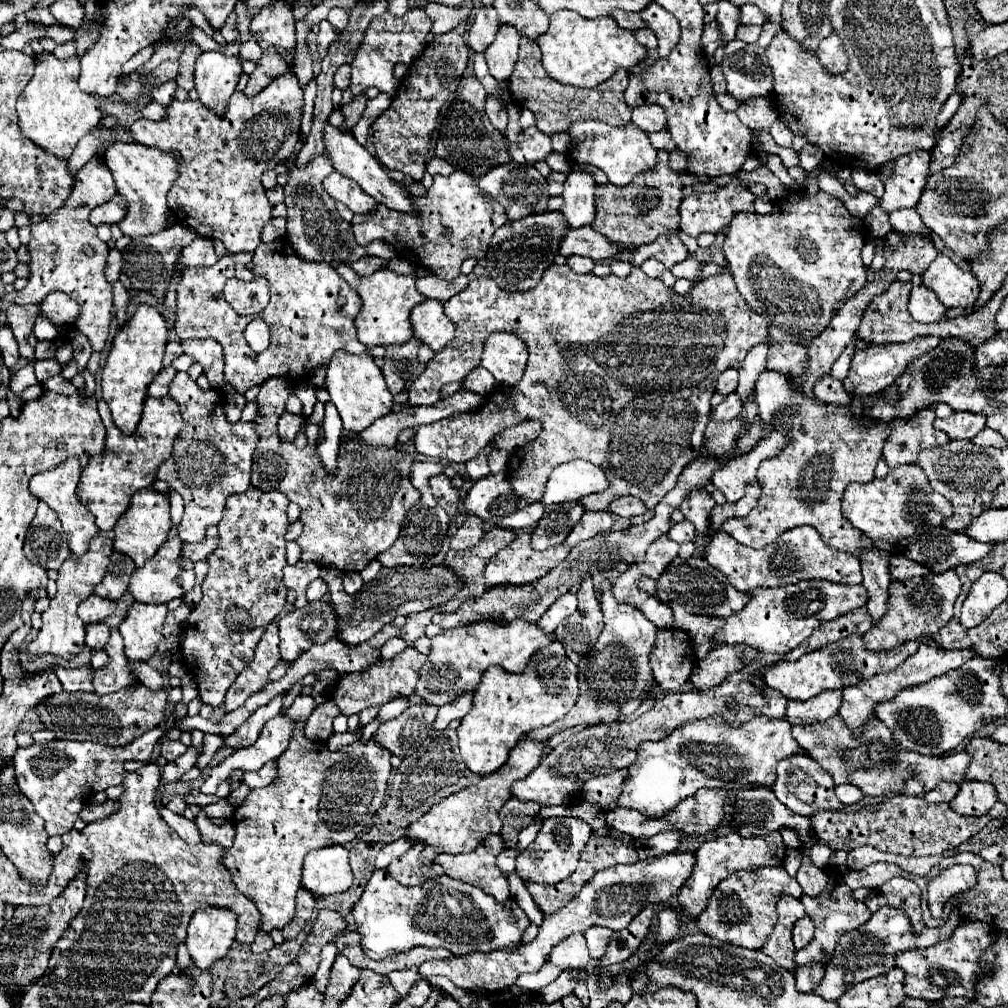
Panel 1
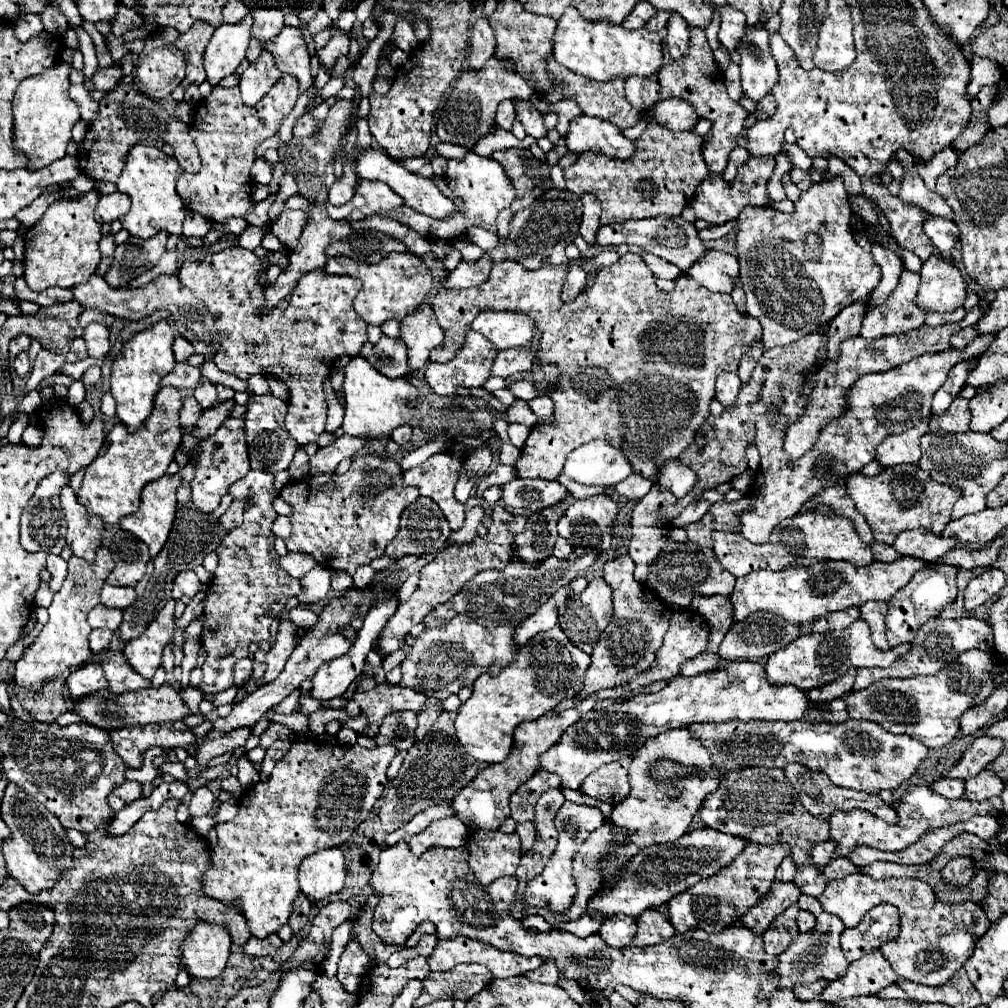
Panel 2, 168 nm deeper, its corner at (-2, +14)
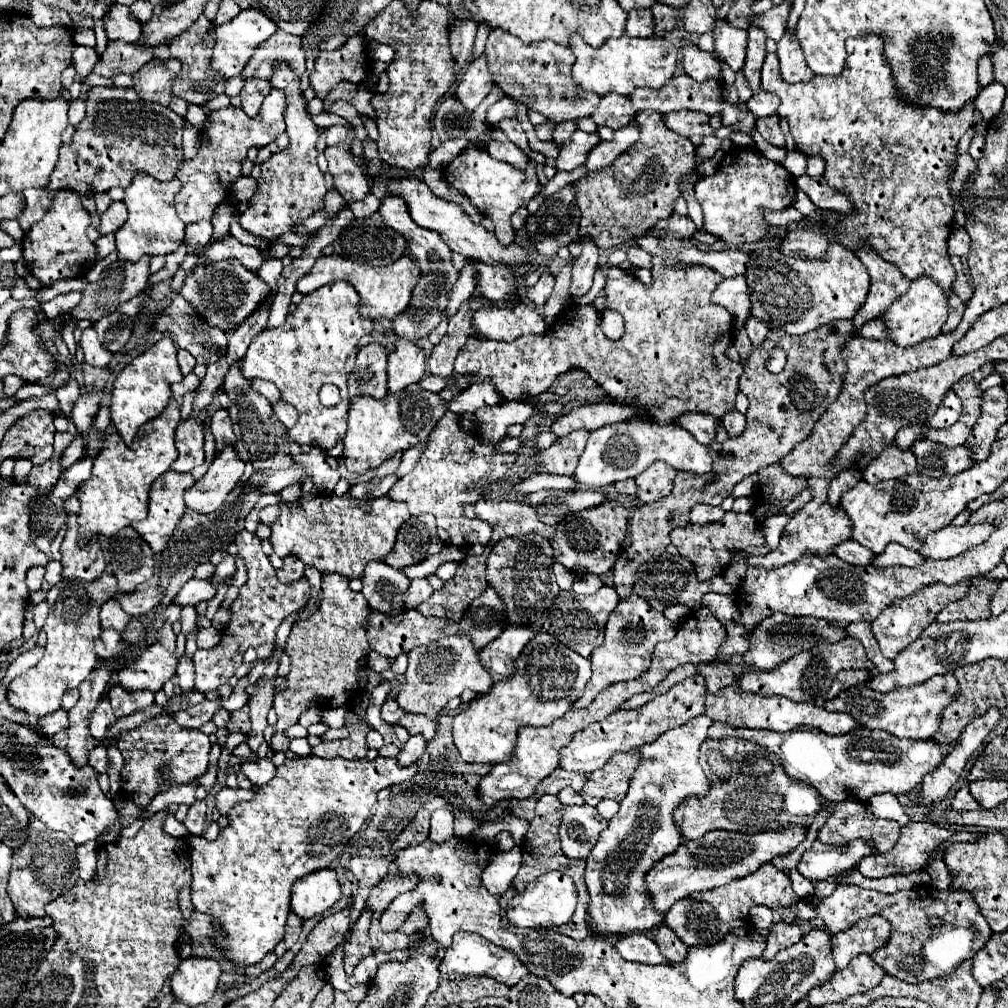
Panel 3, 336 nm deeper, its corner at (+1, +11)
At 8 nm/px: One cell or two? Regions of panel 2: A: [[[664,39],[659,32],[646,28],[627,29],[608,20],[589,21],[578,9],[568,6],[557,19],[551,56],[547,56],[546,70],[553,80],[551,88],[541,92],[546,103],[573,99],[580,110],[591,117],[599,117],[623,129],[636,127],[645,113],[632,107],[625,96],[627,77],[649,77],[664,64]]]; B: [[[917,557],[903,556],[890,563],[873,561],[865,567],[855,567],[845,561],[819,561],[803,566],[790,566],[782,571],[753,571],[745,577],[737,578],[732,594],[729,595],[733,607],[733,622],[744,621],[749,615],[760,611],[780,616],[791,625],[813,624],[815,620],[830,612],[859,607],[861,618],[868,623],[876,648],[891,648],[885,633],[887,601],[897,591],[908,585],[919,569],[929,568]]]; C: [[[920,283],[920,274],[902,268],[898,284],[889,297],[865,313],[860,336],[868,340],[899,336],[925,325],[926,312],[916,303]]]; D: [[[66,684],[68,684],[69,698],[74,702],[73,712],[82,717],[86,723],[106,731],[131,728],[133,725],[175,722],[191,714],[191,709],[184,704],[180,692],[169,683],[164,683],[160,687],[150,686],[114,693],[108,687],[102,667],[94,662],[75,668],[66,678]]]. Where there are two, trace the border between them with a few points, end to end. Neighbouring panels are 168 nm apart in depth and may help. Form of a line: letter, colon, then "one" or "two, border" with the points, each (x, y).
A: two, border (552, 55), (561, 65), (580, 75), (595, 80), (608, 80), (616, 75), (624, 80)
B: two, border (886, 602), (880, 599), (872, 599), (865, 602), (859, 608)
C: one
D: two, border (107, 687), (102, 687), (80, 699), (72, 700)

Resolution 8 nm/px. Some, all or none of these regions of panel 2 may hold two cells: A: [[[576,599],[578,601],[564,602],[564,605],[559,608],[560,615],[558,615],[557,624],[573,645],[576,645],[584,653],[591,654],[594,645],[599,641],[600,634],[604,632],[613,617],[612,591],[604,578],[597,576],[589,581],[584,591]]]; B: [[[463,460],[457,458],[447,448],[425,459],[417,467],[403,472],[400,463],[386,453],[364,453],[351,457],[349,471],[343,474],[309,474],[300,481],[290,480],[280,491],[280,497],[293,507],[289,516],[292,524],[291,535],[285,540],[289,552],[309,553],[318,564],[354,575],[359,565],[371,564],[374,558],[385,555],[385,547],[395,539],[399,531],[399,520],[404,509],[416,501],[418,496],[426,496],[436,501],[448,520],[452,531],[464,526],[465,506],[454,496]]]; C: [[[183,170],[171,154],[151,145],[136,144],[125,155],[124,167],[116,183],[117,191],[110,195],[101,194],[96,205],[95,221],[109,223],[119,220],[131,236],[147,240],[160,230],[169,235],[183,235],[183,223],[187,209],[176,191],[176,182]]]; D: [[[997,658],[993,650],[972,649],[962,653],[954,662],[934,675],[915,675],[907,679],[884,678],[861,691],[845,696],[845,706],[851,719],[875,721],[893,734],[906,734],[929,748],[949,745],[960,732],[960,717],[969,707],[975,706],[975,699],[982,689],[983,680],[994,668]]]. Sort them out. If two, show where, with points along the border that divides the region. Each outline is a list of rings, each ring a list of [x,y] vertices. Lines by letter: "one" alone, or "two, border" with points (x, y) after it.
A: one
B: two, border (403, 472), (402, 481), (406, 485), (415, 486), (420, 495)
C: two, border (117, 191), (124, 192), (130, 200), (129, 209), (119, 220)
D: one

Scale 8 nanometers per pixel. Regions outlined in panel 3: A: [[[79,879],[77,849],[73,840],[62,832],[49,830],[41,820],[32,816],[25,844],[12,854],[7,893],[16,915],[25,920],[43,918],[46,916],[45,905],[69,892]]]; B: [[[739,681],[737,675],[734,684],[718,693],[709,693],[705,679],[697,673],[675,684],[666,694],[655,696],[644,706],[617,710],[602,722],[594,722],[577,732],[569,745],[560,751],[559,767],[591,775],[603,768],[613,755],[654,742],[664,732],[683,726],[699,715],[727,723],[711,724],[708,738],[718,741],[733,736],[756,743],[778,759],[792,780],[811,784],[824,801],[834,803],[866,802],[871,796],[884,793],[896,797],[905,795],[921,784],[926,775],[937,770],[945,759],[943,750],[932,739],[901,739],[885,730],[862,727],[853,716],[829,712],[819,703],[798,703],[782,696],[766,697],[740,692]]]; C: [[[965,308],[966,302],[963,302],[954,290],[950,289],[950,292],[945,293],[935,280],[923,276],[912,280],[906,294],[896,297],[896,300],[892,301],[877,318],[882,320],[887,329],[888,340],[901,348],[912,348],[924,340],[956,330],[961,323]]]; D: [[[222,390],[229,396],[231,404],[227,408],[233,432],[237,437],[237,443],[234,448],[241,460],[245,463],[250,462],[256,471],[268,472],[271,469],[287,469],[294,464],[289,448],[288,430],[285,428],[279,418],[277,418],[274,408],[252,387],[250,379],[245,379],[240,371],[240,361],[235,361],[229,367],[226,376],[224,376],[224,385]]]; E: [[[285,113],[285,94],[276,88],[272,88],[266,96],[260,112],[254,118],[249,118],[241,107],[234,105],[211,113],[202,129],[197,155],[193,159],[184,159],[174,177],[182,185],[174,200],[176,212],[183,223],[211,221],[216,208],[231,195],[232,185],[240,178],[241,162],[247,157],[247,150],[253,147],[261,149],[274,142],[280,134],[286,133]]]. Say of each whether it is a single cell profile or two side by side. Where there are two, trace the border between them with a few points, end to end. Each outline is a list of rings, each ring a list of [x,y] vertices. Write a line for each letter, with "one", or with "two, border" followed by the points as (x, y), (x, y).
A: one
B: two, border (727, 724), (779, 732), (807, 726), (831, 735), (840, 735), (862, 727)
C: two, border (948, 293), (948, 309), (946, 319), (941, 327), (942, 332)
D: one
E: one

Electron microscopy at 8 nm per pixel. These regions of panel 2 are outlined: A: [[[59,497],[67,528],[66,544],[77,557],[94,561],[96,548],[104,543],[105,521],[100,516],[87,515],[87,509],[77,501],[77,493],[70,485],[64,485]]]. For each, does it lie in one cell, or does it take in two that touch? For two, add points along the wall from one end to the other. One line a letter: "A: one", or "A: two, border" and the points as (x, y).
A: one

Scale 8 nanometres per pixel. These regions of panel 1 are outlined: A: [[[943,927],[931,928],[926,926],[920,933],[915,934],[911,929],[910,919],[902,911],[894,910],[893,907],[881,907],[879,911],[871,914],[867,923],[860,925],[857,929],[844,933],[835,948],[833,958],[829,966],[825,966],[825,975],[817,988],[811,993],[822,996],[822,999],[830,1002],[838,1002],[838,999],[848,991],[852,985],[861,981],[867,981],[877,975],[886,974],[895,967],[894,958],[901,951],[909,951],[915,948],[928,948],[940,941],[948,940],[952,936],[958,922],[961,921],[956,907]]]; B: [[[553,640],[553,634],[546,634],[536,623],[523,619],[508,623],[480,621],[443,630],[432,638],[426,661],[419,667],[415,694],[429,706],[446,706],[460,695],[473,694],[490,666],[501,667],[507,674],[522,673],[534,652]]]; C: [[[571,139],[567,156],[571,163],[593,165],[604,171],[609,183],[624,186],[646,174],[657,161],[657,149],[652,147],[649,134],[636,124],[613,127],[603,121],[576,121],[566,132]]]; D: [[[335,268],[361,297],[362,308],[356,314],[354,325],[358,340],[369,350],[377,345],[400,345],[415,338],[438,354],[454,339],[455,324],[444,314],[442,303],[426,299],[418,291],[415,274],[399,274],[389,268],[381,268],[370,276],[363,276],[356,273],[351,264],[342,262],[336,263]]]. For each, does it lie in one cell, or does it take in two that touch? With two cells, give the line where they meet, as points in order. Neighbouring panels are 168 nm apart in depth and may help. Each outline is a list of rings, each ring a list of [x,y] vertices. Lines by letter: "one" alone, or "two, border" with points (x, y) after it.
A: one
B: one
C: one
D: two, border (425, 299), (409, 312), (409, 325), (413, 337)

